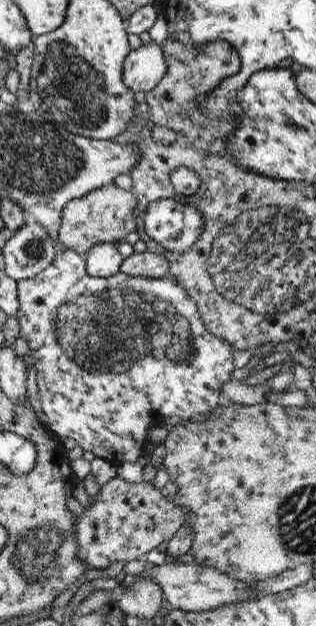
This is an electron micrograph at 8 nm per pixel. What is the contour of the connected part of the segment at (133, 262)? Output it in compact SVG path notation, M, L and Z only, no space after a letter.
M149 252L131 253L122 260L119 272L134 277L159 278L166 276L168 263L163 256Z

